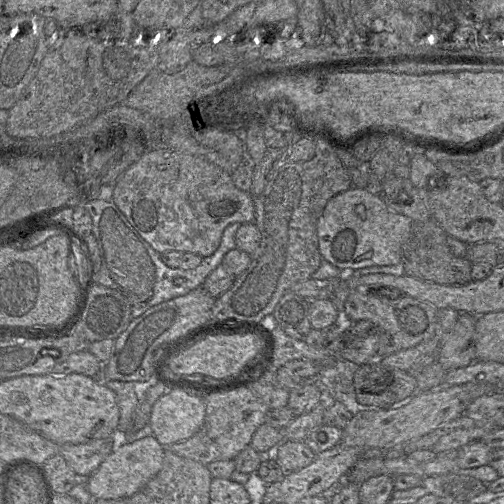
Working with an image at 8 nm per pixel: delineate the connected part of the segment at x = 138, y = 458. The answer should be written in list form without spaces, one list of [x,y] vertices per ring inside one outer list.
[[[152,435],[114,449],[99,468],[87,478],[87,488],[94,499],[116,500],[139,492],[162,468],[165,448]]]

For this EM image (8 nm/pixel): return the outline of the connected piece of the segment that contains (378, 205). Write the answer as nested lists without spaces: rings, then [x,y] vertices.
[[[352,186],[325,205],[317,221],[319,252],[323,260],[348,273],[370,266],[397,265],[412,224],[409,217],[389,209],[373,189]]]

